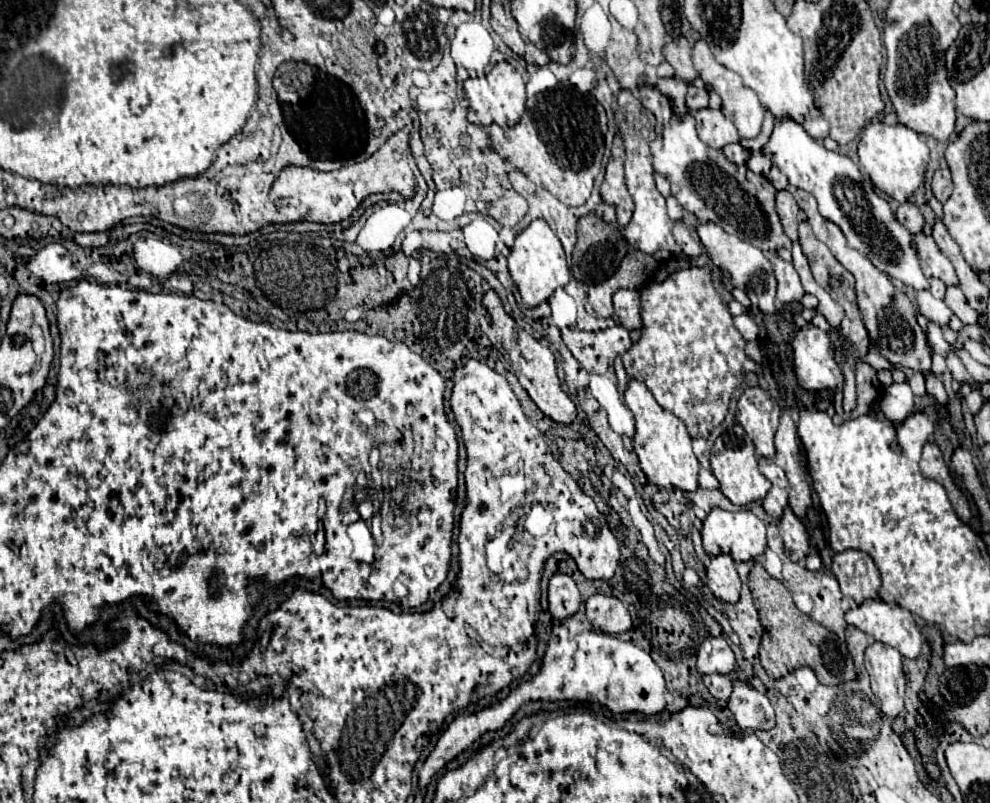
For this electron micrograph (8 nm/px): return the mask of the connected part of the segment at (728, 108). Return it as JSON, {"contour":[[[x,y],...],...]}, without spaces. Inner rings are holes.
{"contour":[[[695,41],[693,45],[693,67],[695,71],[699,73],[699,77],[703,79],[703,83],[707,83],[721,99],[723,99],[723,105],[721,105],[721,111],[727,119],[733,121],[733,125],[737,127],[739,131],[739,137],[741,139],[751,139],[751,137],[757,137],[759,131],[761,131],[761,121],[763,121],[763,107],[759,103],[759,97],[753,89],[745,87],[741,83],[741,77],[733,71],[729,71],[727,67],[723,67],[721,63],[715,61],[713,53],[709,51],[707,43],[705,41]]]}

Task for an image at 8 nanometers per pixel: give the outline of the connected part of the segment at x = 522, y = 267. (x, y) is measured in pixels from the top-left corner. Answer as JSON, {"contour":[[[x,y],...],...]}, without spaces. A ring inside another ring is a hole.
{"contour":[[[543,219],[531,221],[527,225],[527,229],[523,229],[515,237],[511,253],[507,257],[507,265],[509,265],[509,273],[521,293],[525,307],[537,307],[539,303],[547,301],[551,297],[551,293],[559,287],[565,287],[571,277],[561,241],[557,239],[557,235],[551,231],[547,221],[543,221]]]}

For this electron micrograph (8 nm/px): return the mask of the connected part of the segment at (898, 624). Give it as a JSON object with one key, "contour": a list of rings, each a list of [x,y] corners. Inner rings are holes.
{"contour":[[[867,599],[861,605],[857,605],[855,609],[849,609],[845,613],[845,621],[851,623],[851,625],[855,625],[855,627],[859,627],[863,633],[873,635],[877,641],[895,647],[903,657],[915,659],[919,655],[919,651],[921,651],[923,635],[917,629],[913,615],[907,609],[899,607],[899,605],[889,605],[889,603],[879,601],[879,599]]]}

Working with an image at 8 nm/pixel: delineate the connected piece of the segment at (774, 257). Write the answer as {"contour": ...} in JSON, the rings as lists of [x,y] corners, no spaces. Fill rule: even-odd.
{"contour":[[[769,253],[769,259],[773,263],[773,269],[775,269],[775,277],[777,277],[777,299],[781,303],[791,303],[791,301],[799,301],[805,291],[801,287],[801,281],[799,281],[799,275],[793,267],[793,263],[787,263],[783,261],[777,253]]]}

